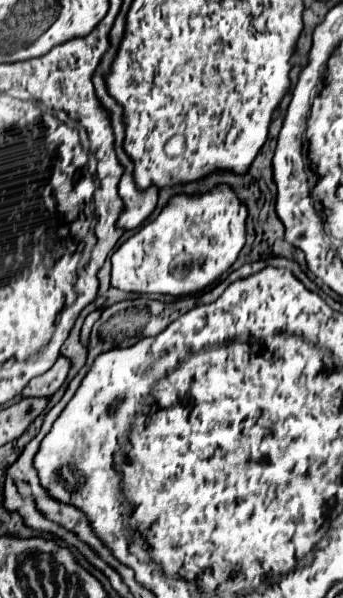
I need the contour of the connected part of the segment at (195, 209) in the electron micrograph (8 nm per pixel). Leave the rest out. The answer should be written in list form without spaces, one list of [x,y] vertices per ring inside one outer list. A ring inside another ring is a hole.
[[[217,186],[203,196],[173,196],[153,222],[145,224],[115,250],[115,254],[111,256],[111,286],[123,292],[169,296],[195,294],[205,290],[237,260],[245,244],[245,218],[247,208],[229,186]]]

